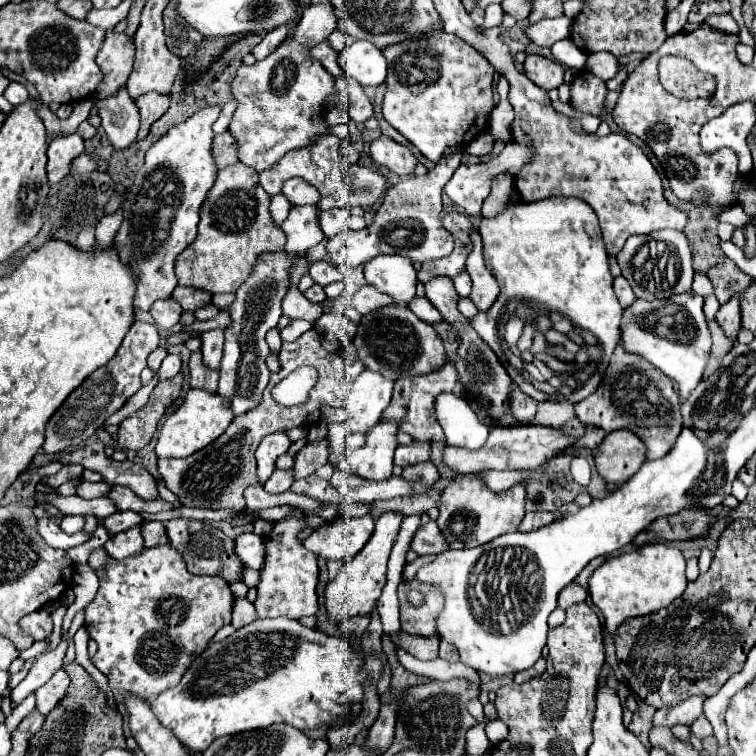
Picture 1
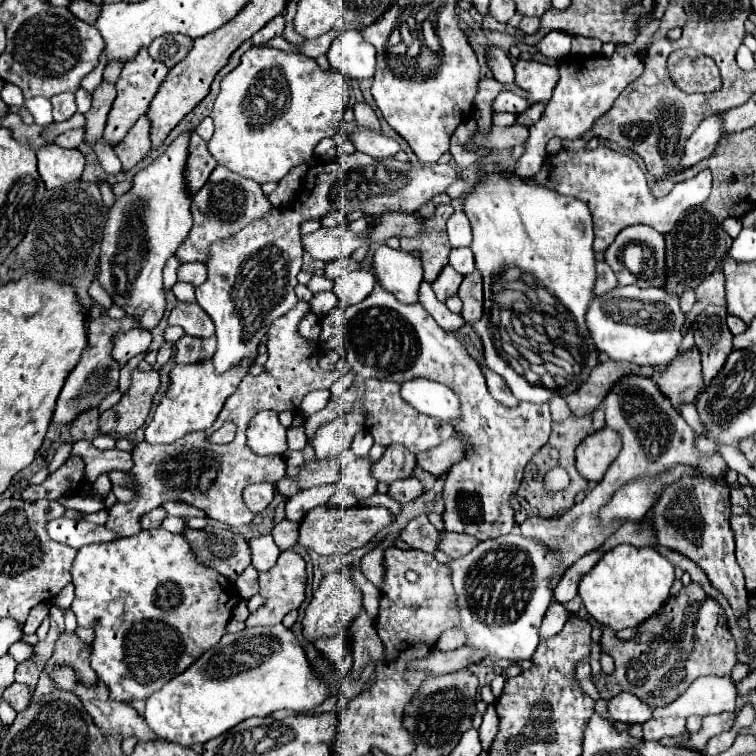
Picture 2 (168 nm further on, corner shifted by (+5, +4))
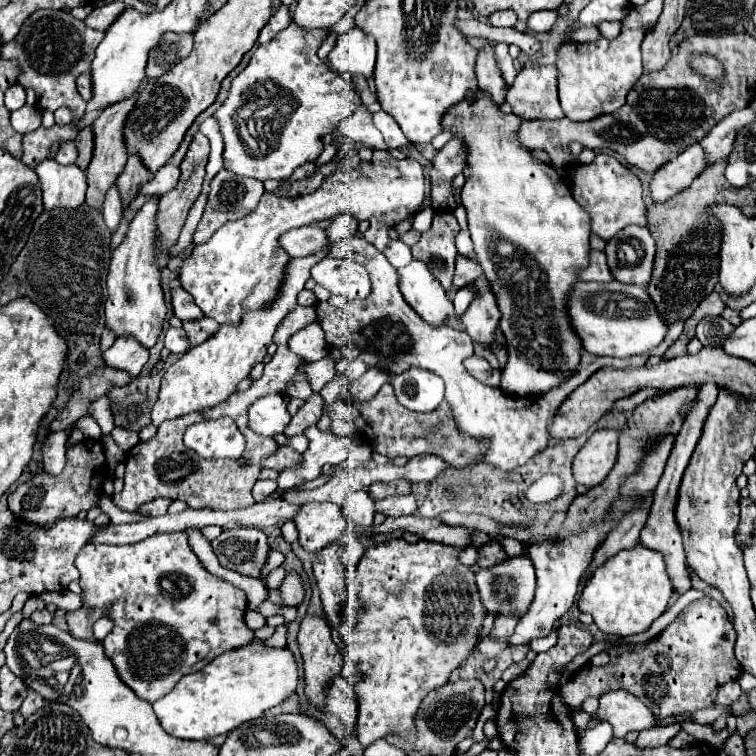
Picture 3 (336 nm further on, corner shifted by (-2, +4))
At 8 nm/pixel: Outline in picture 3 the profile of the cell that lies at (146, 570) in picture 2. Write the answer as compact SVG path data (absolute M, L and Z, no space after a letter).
M173 532L173 534L157 534L153 538L147 538L143 542L137 542L137 544L131 544L131 546L111 546L111 544L99 544L99 542L89 542L81 548L81 552L77 554L77 560L75 560L75 566L77 570L81 572L81 588L83 588L83 606L87 608L103 608L103 606L109 606L109 612L107 616L115 622L113 630L105 636L103 640L103 646L105 646L105 654L111 658L119 678L141 698L141 700L147 700L147 702L155 702L157 698L165 696L171 686L177 684L179 678L183 678L185 674L191 674L195 670L201 670L205 664L209 664L215 656L227 652L227 650L233 650L233 648L239 648L243 644L249 644L253 640L253 632L247 628L243 616L245 616L245 610L247 610L247 596L243 590L235 588L233 584L209 574L203 564L199 562L199 558L195 556L195 552L191 550L189 542L187 542L187 532Z

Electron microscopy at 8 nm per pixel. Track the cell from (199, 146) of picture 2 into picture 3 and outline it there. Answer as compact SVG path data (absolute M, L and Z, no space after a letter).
M197 132L191 146L189 146L189 152L185 156L185 160L181 162L181 178L179 178L179 184L177 188L173 188L171 192L163 194L161 200L159 200L159 214L155 218L157 222L157 228L161 230L159 234L159 258L155 258L155 264L159 268L165 268L167 266L167 254L169 254L169 248L175 246L177 238L179 238L179 232L185 224L185 218L187 218L187 212L191 208L191 204L197 200L199 192L201 192L201 184L203 184L203 176L205 176L205 164L207 164L207 156L209 156L209 140Z

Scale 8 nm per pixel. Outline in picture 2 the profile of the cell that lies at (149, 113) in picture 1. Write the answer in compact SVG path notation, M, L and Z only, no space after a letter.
M144 114L128 130L124 140L120 140L114 146L114 152L122 160L122 170L130 170L132 166L136 166L148 154L148 150L152 146L152 142L150 142L150 128L152 126L148 122L148 116Z

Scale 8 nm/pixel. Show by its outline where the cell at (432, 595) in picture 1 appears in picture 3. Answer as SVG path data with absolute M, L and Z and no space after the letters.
M393 538L387 544L367 548L359 562L355 578L361 584L363 600L355 600L353 606L345 608L343 626L337 630L345 642L345 654L361 672L361 680L355 684L355 690L359 698L357 738L363 748L387 734L413 736L413 718L421 700L431 690L443 686L449 674L473 654L487 610L483 610L483 604L479 602L475 572L461 564L457 556L457 548L439 542L419 540L409 544L403 538Z

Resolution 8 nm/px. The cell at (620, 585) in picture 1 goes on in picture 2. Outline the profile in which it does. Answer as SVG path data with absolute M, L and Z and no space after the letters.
M622 544L622 546L616 546L614 550L606 552L600 558L600 562L580 580L578 594L592 618L596 618L600 624L608 624L614 630L624 630L624 628L636 628L640 622L654 616L662 608L662 604L670 596L670 588L672 588L674 578L676 576L674 576L672 562L666 556L662 556L656 548L652 548L652 546L636 548L630 544Z

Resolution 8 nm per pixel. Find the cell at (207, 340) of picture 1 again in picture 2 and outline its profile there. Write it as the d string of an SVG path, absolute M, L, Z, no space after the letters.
M178 302L178 306L168 316L168 324L184 328L184 332L194 338L214 336L212 320L208 318L208 314L204 314L204 310L200 310L200 306L196 306L196 302L192 304Z

